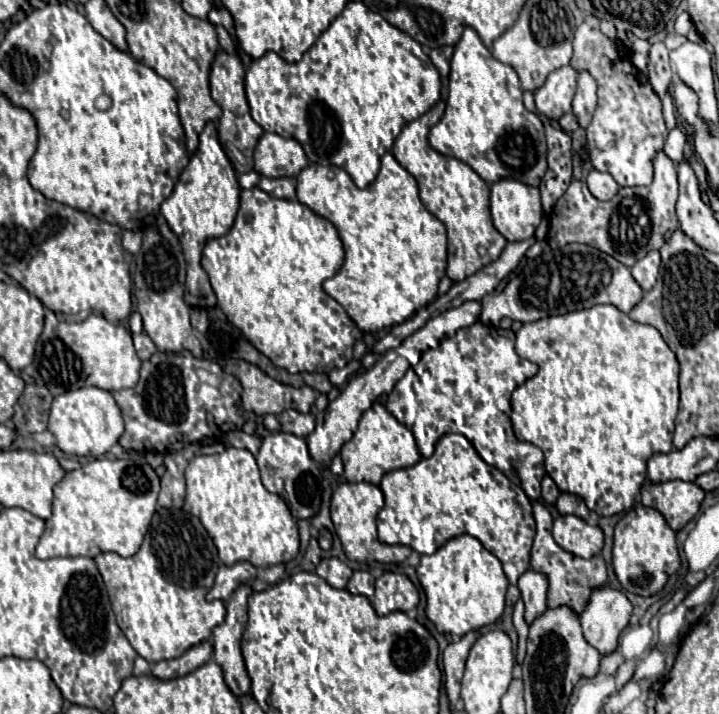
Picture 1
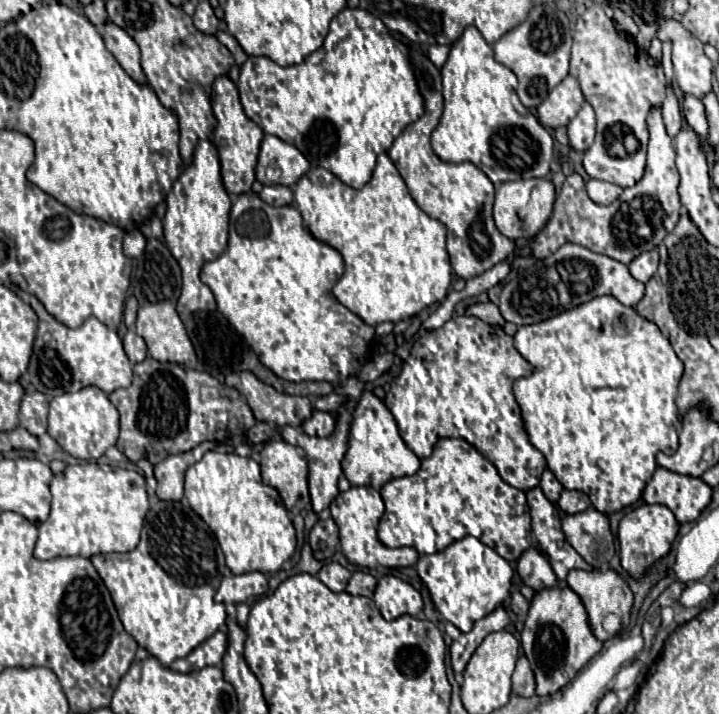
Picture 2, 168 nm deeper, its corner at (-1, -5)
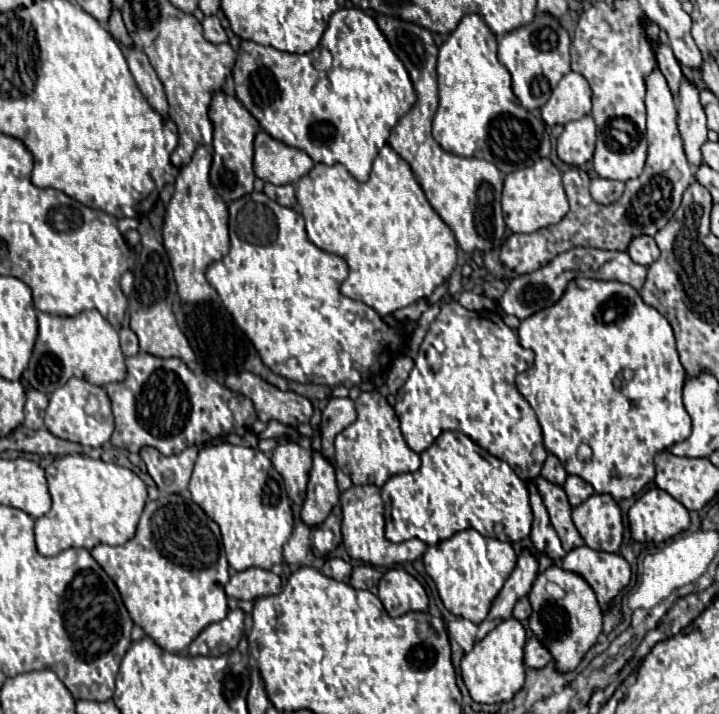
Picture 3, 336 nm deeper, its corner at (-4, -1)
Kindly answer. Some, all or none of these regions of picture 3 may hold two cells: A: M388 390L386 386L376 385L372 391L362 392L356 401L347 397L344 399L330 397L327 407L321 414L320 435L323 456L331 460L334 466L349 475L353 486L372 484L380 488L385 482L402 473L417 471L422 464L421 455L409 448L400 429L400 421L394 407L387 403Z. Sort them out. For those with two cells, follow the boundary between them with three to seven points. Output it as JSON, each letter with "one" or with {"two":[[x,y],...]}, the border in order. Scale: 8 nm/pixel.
{"A":{"two":[[354,401],[356,417],[334,437],[333,462]]}}

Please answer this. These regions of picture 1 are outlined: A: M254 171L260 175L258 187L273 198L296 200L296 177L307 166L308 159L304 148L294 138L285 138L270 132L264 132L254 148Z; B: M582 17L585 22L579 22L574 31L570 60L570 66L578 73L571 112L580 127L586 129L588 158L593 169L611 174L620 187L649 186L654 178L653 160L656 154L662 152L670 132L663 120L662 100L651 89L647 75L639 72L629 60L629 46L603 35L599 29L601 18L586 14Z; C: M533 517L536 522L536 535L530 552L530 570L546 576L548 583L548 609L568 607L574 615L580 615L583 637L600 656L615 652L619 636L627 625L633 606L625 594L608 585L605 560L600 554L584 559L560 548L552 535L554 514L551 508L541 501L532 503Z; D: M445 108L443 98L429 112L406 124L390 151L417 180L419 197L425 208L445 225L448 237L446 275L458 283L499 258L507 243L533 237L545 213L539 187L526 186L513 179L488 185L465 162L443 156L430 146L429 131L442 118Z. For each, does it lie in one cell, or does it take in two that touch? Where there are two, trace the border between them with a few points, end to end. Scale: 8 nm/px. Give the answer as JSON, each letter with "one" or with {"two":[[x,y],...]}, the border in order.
{"A":{"two":[[260,177],[262,175],[268,177],[295,177]]},"B":{"two":[[577,72],[585,69],[597,84],[597,100],[586,129]]},"C":{"two":[[607,586],[597,588],[590,595],[580,615]]},"D":{"two":[[490,185],[489,212],[492,225],[507,242]]}}

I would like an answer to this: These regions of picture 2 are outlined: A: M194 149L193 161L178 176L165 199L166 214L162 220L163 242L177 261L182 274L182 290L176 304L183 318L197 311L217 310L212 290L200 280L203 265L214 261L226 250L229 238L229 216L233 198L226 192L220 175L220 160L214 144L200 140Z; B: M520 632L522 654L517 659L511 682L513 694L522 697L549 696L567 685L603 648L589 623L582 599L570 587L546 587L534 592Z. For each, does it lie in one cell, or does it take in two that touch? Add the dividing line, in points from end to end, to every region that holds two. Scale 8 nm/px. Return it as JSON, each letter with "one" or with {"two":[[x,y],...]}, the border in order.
{"A":"one","B":{"two":[[522,654],[529,660],[535,680],[535,693]]}}

